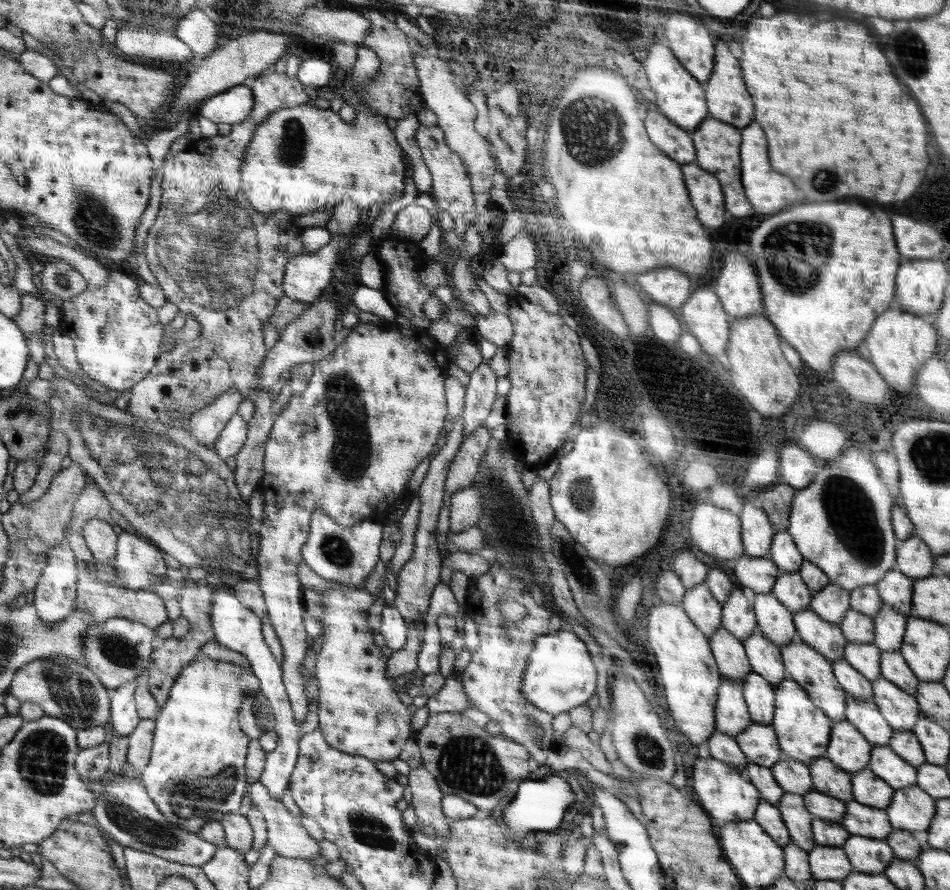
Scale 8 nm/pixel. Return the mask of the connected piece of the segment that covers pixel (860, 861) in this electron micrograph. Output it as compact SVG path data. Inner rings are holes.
M850 835L842 848L854 871L884 873L895 854L886 840Z

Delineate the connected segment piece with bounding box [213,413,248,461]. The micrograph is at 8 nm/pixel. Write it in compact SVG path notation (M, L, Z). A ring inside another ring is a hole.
M236 413L226 423L224 430L220 433L219 439L214 442L216 454L223 461L234 457L242 449L247 439L248 423L241 415Z

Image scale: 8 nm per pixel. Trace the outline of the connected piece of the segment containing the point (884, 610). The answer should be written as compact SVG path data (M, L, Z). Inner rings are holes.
M883 604L873 618L875 624L874 645L880 651L897 652L902 645L907 617L899 610Z

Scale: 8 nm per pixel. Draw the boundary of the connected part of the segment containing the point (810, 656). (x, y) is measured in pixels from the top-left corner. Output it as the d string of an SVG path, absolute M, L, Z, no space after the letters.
M804 641L793 643L780 648L784 670L792 681L795 681L808 698L818 707L831 721L836 724L845 719L847 698L845 691L841 688L834 678L833 668L829 661L826 661L820 652L806 645Z

